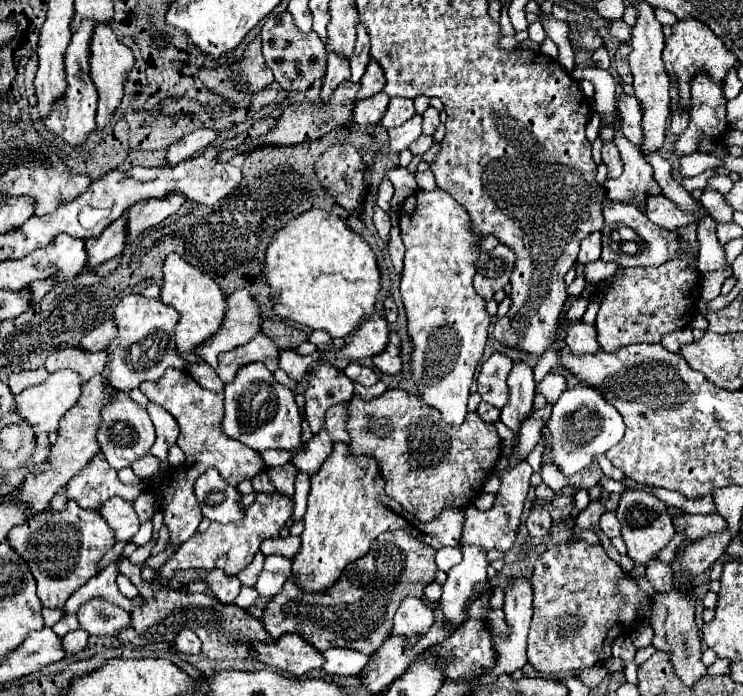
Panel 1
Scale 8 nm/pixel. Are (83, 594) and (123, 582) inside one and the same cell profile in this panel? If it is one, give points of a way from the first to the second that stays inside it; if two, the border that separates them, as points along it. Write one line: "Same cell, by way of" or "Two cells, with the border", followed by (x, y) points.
Two cells, with the border (120, 574), (116, 579), (119, 592), (130, 599), (139, 595)

